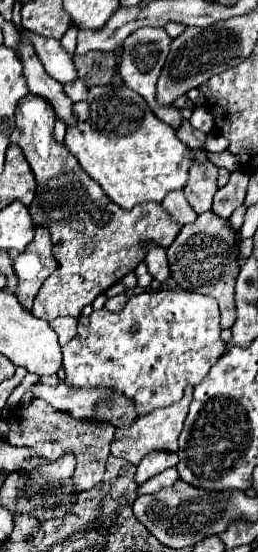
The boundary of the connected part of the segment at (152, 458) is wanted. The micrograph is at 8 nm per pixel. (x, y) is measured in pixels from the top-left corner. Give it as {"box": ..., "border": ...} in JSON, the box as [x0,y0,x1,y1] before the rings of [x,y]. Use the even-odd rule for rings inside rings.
{"box":[136,451,177,485],"border":[[[153,451],[147,454],[138,465],[136,483],[140,485],[150,477],[164,471],[166,467],[176,467],[177,464],[177,454],[169,451]]]}

